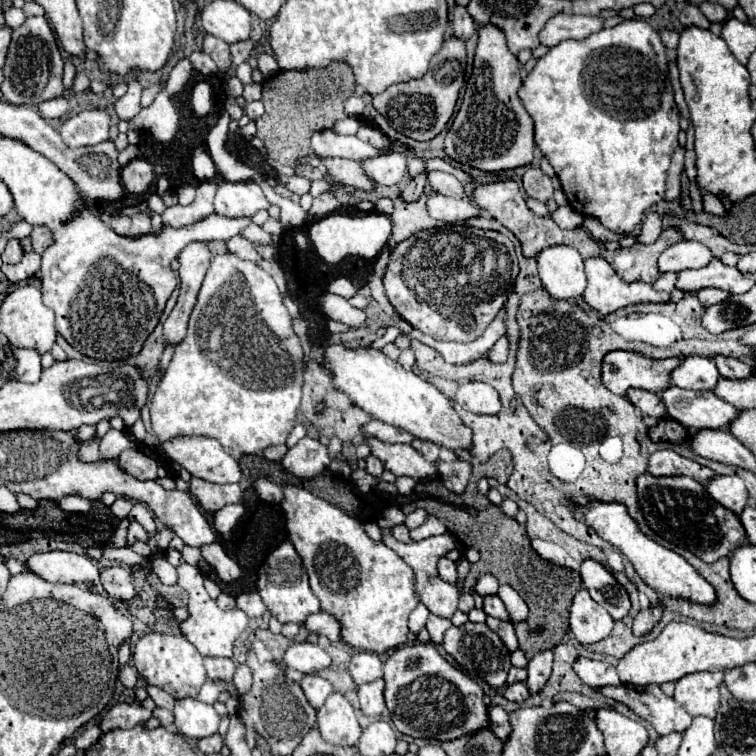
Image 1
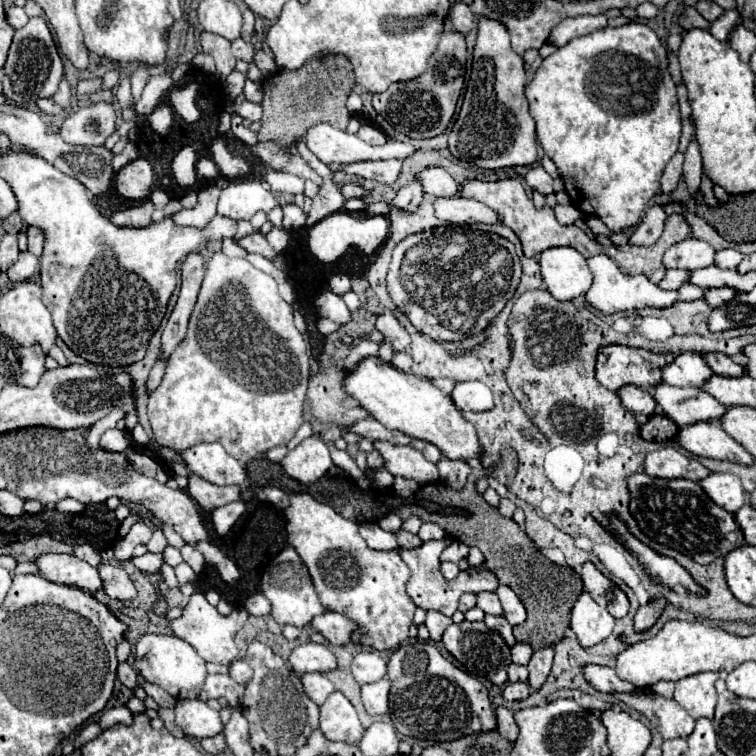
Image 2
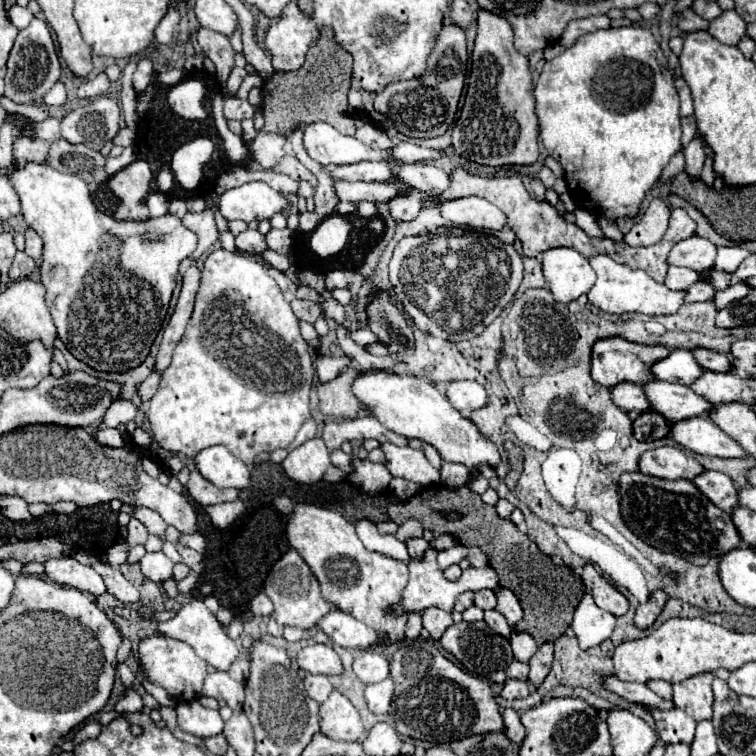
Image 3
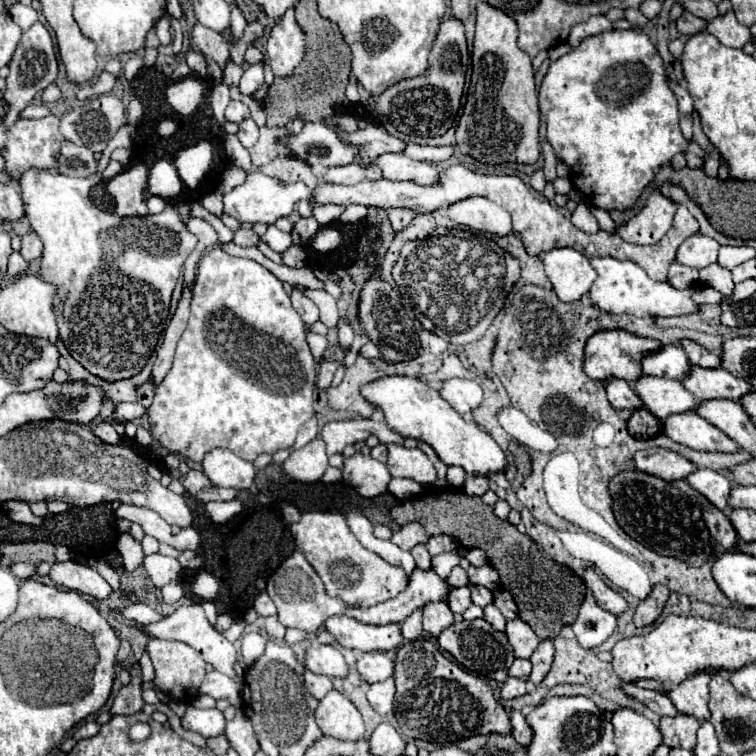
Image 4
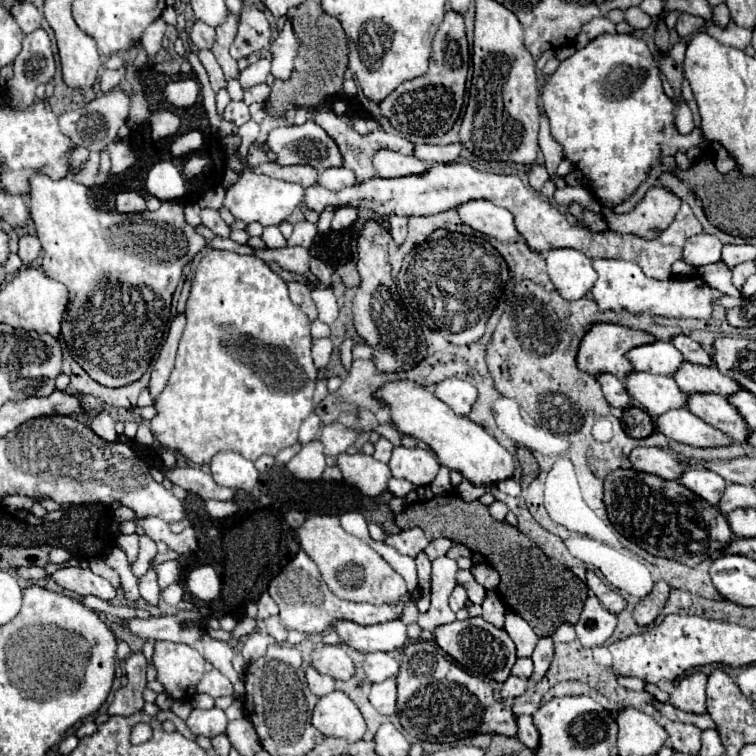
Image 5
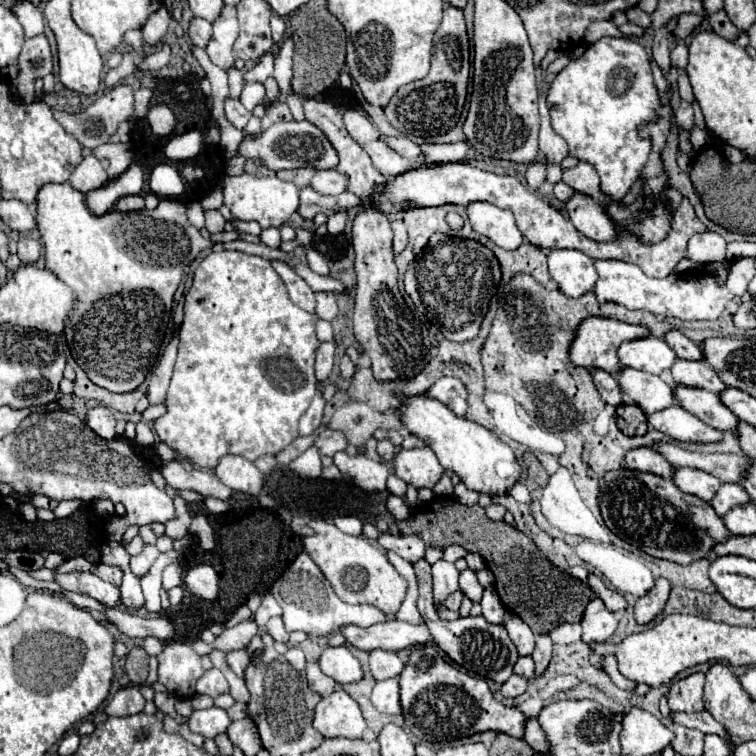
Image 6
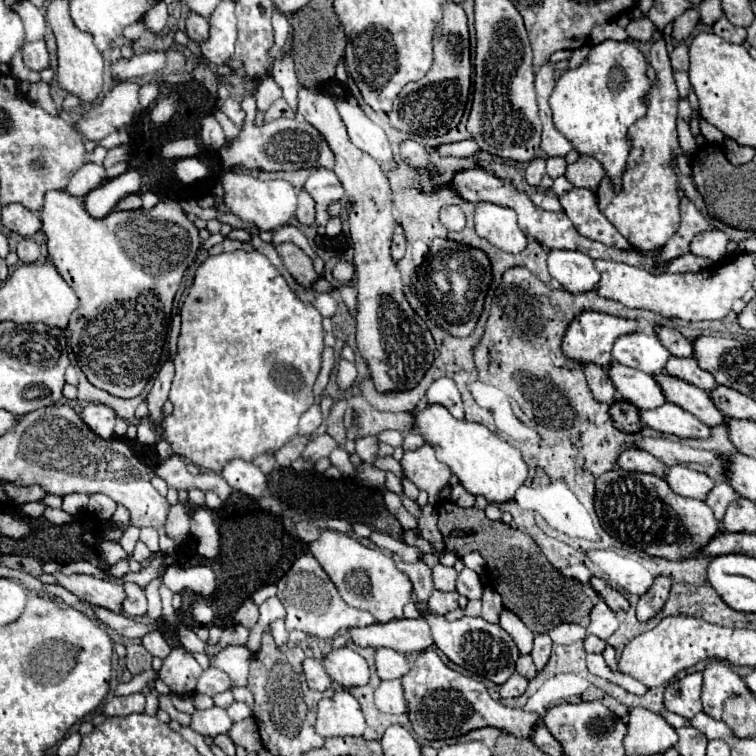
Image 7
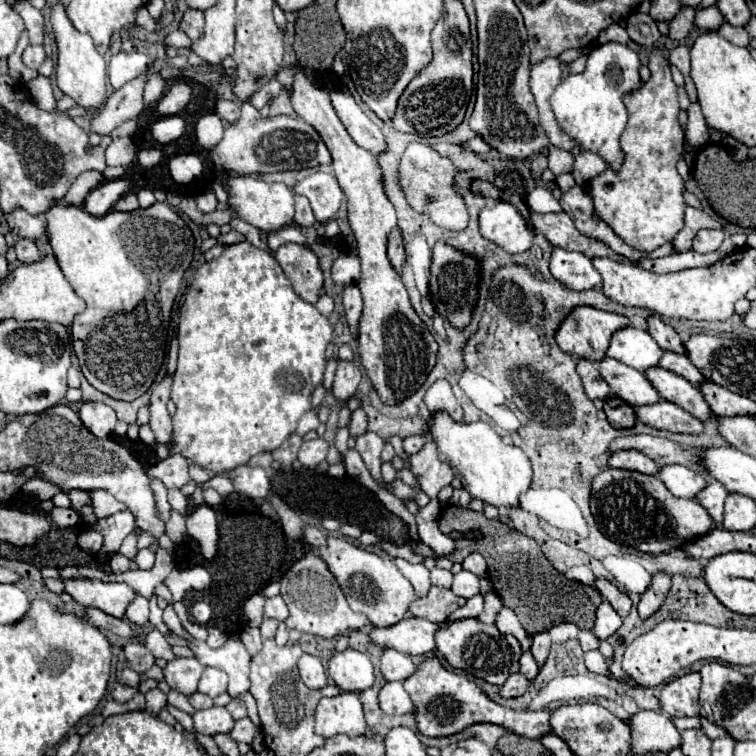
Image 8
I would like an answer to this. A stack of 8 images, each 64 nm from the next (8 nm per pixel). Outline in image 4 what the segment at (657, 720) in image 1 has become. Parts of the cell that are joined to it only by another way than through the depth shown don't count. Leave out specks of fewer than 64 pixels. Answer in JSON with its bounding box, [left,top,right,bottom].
[660,714,700,748]

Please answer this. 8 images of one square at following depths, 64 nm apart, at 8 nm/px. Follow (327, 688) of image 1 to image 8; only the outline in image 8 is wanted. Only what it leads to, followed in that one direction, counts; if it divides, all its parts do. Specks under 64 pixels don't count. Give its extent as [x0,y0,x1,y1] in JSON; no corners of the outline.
[298,654,326,688]

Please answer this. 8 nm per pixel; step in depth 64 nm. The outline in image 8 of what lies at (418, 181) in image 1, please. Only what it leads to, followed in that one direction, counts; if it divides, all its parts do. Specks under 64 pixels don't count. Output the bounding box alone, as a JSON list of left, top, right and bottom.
[388,228,404,270]

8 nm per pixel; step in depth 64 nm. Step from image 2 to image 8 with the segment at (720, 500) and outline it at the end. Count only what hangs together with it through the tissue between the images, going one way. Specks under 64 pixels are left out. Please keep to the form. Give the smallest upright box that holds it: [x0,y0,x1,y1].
[658,464,706,498]

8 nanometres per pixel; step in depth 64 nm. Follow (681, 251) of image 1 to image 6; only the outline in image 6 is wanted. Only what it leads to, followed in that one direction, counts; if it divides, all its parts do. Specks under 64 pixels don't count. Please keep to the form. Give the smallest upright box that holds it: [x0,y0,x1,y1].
[688,232,726,264]

